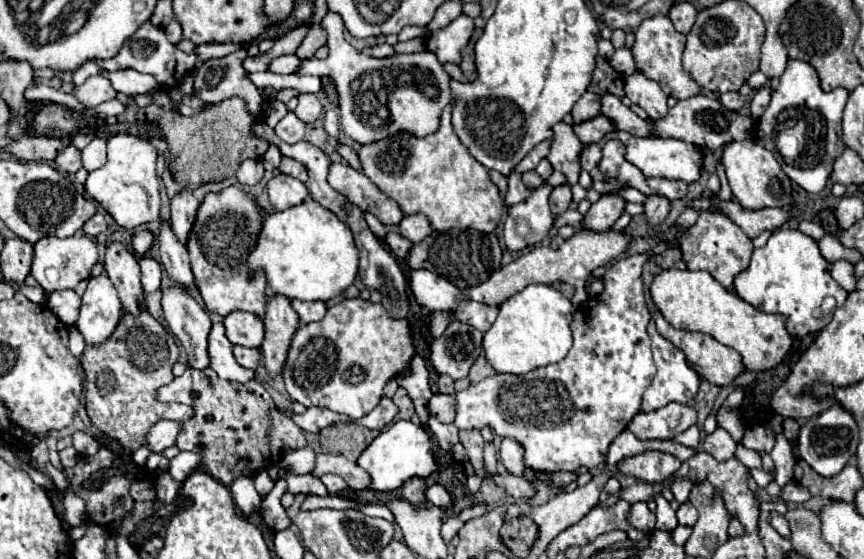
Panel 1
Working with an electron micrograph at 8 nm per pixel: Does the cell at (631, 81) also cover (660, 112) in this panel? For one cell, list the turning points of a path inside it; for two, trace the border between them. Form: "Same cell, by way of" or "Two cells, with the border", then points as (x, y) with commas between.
Same cell, by way of (655, 100)

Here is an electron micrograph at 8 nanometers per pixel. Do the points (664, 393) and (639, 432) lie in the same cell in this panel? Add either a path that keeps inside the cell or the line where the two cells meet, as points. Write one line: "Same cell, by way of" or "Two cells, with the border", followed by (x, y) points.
Two cells, with the border (641, 411), (653, 412), (654, 410), (659, 410), (660, 408), (667, 406), (668, 404), (670, 404), (670, 402), (692, 404)

